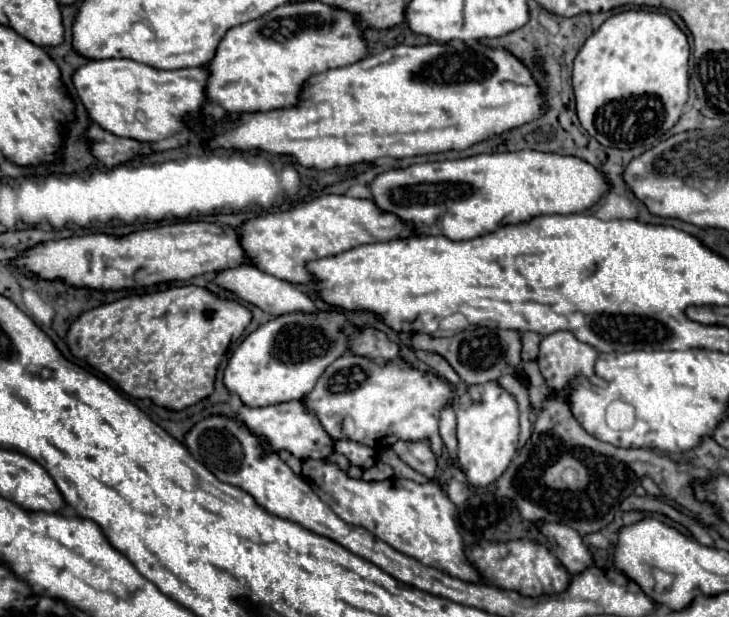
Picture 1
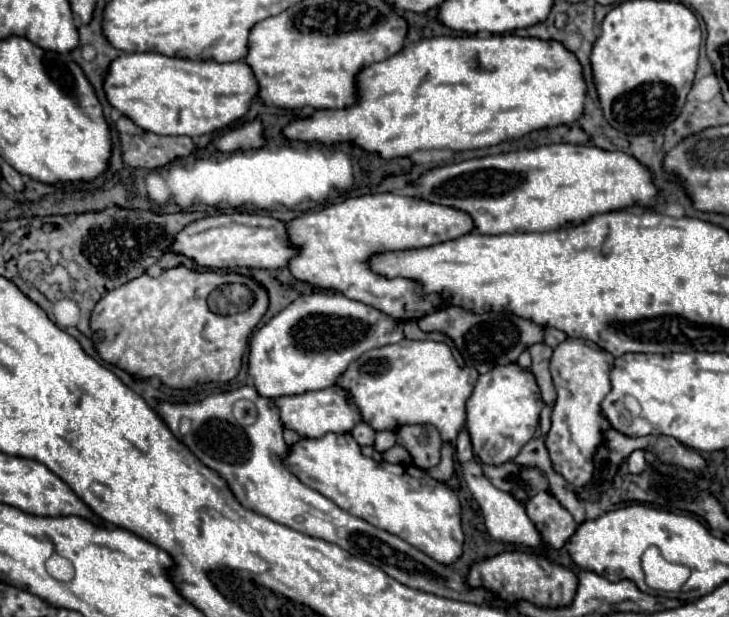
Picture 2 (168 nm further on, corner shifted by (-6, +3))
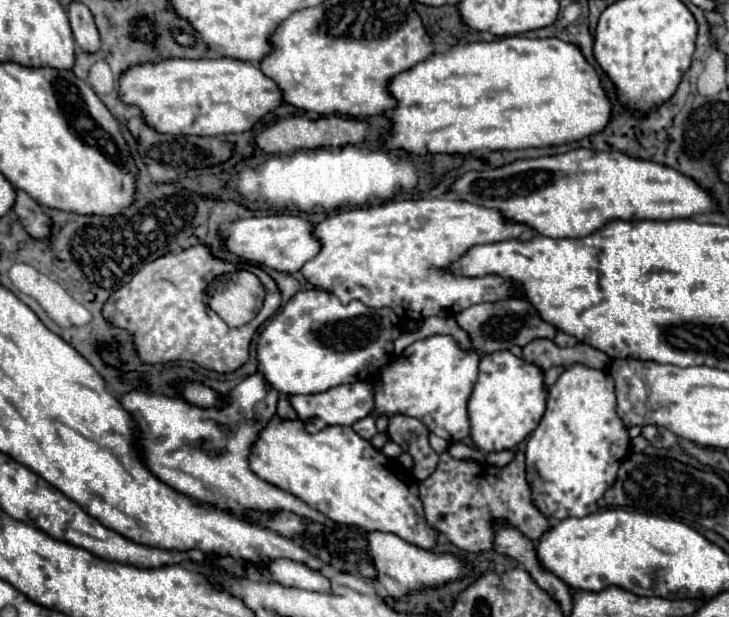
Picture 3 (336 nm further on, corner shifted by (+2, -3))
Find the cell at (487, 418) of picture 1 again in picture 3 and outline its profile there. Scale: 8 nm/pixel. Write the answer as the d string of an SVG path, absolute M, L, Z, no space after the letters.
M496 351L482 357L480 375L468 399L470 437L472 443L484 453L498 453L514 449L522 443L542 419L546 411L544 373L524 359L514 357L510 351Z

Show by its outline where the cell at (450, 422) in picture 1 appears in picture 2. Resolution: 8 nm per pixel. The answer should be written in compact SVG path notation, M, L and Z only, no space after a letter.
M460 431L460 437L456 441L456 457L458 457L458 463L460 463L460 471L462 471L462 479L466 481L468 489L472 491L472 497L476 499L476 503L480 505L482 509L482 515L484 515L484 523L486 523L486 529L488 533L500 541L500 543L514 543L514 545L524 545L524 547L530 547L534 551L542 551L544 547L544 541L540 537L540 531L534 527L534 523L528 519L524 507L510 495L510 493L504 493L500 489L496 489L482 473L480 465L472 461L472 447L470 447L470 439L468 439L468 433L466 431Z

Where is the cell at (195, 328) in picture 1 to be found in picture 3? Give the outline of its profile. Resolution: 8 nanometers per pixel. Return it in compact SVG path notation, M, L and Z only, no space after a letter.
M192 247L180 253L164 255L144 265L130 283L120 287L102 307L104 319L132 333L134 349L142 363L192 361L216 373L232 373L248 361L250 341L256 329L280 307L280 291L268 289L258 315L242 325L228 327L206 303L206 287L212 279L232 271L234 265L214 257L208 247Z

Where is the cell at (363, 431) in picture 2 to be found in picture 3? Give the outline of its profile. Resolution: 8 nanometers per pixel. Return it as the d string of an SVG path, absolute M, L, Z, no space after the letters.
M368 415L368 417L364 417L364 419L360 419L360 421L356 421L354 425L352 425L352 429L362 437L362 439L372 439L374 435L376 435L376 425L374 425L374 417L372 415Z

